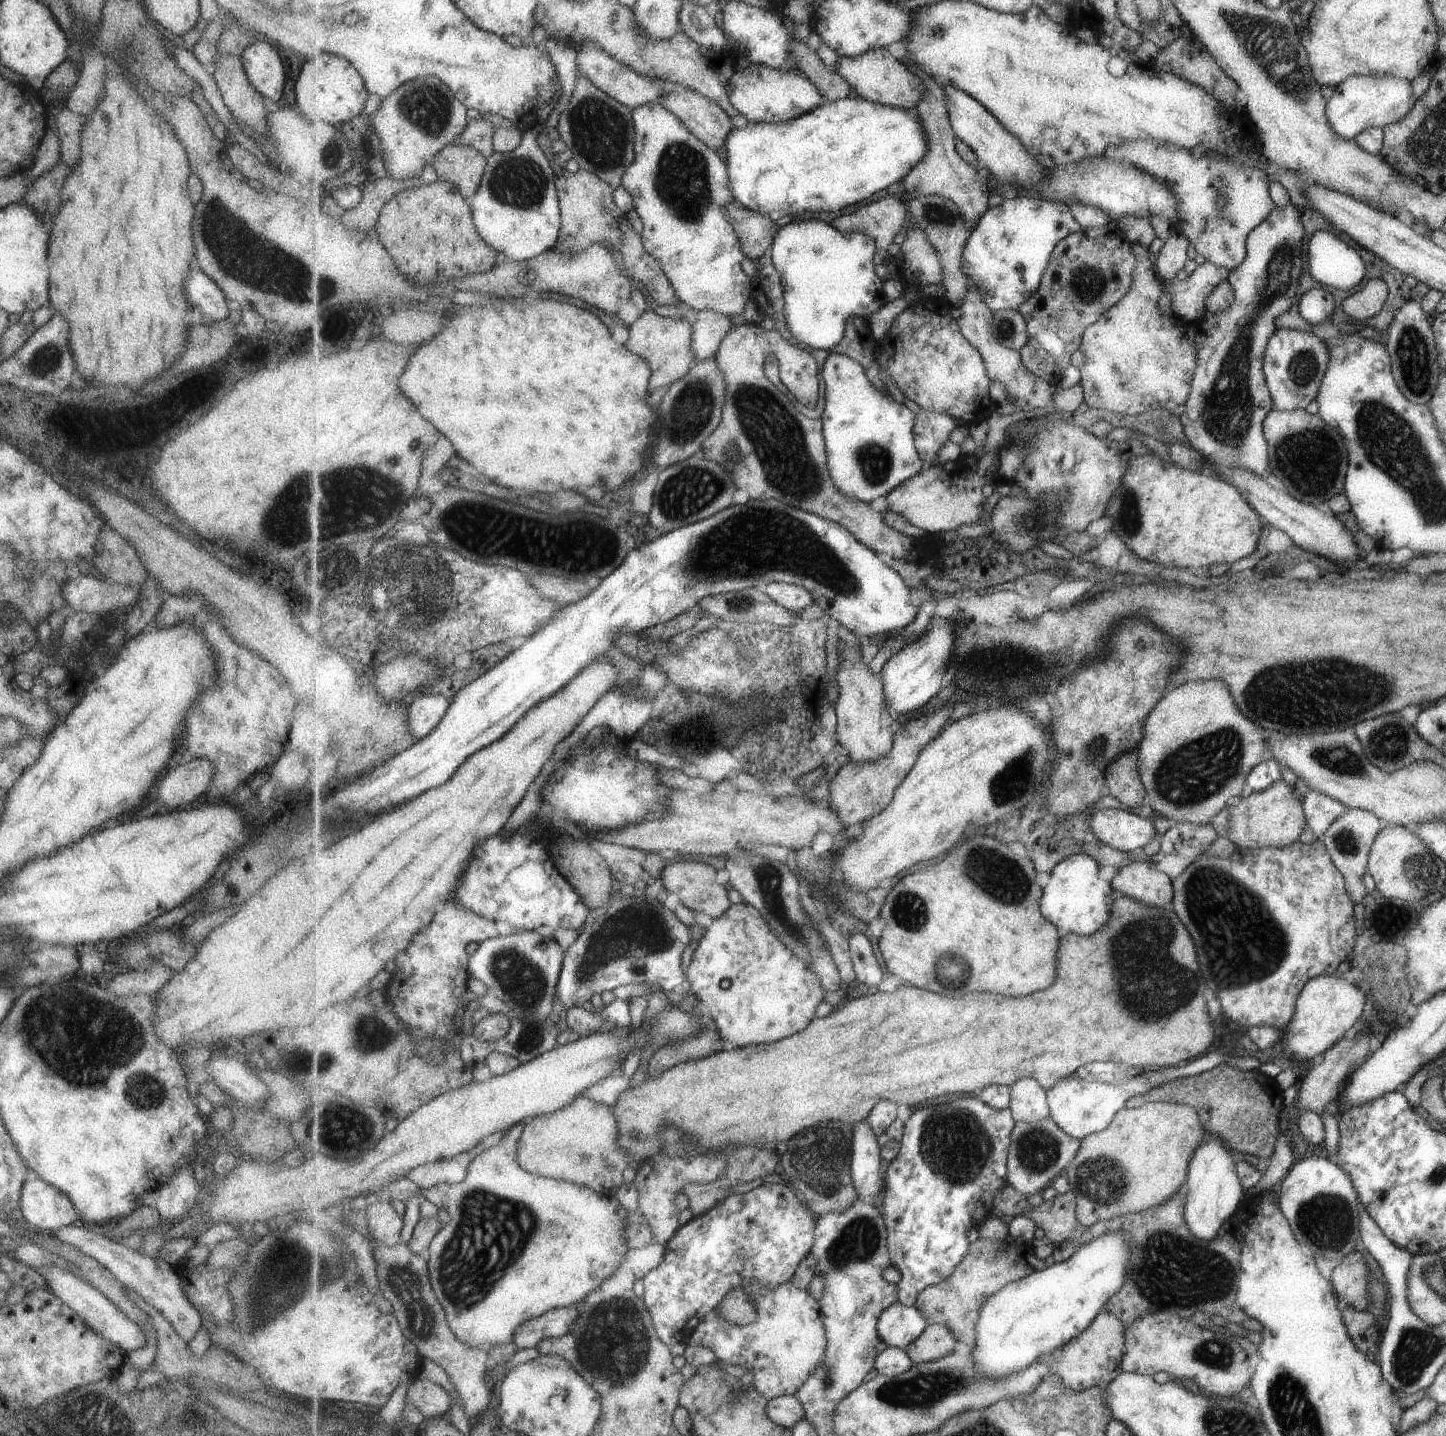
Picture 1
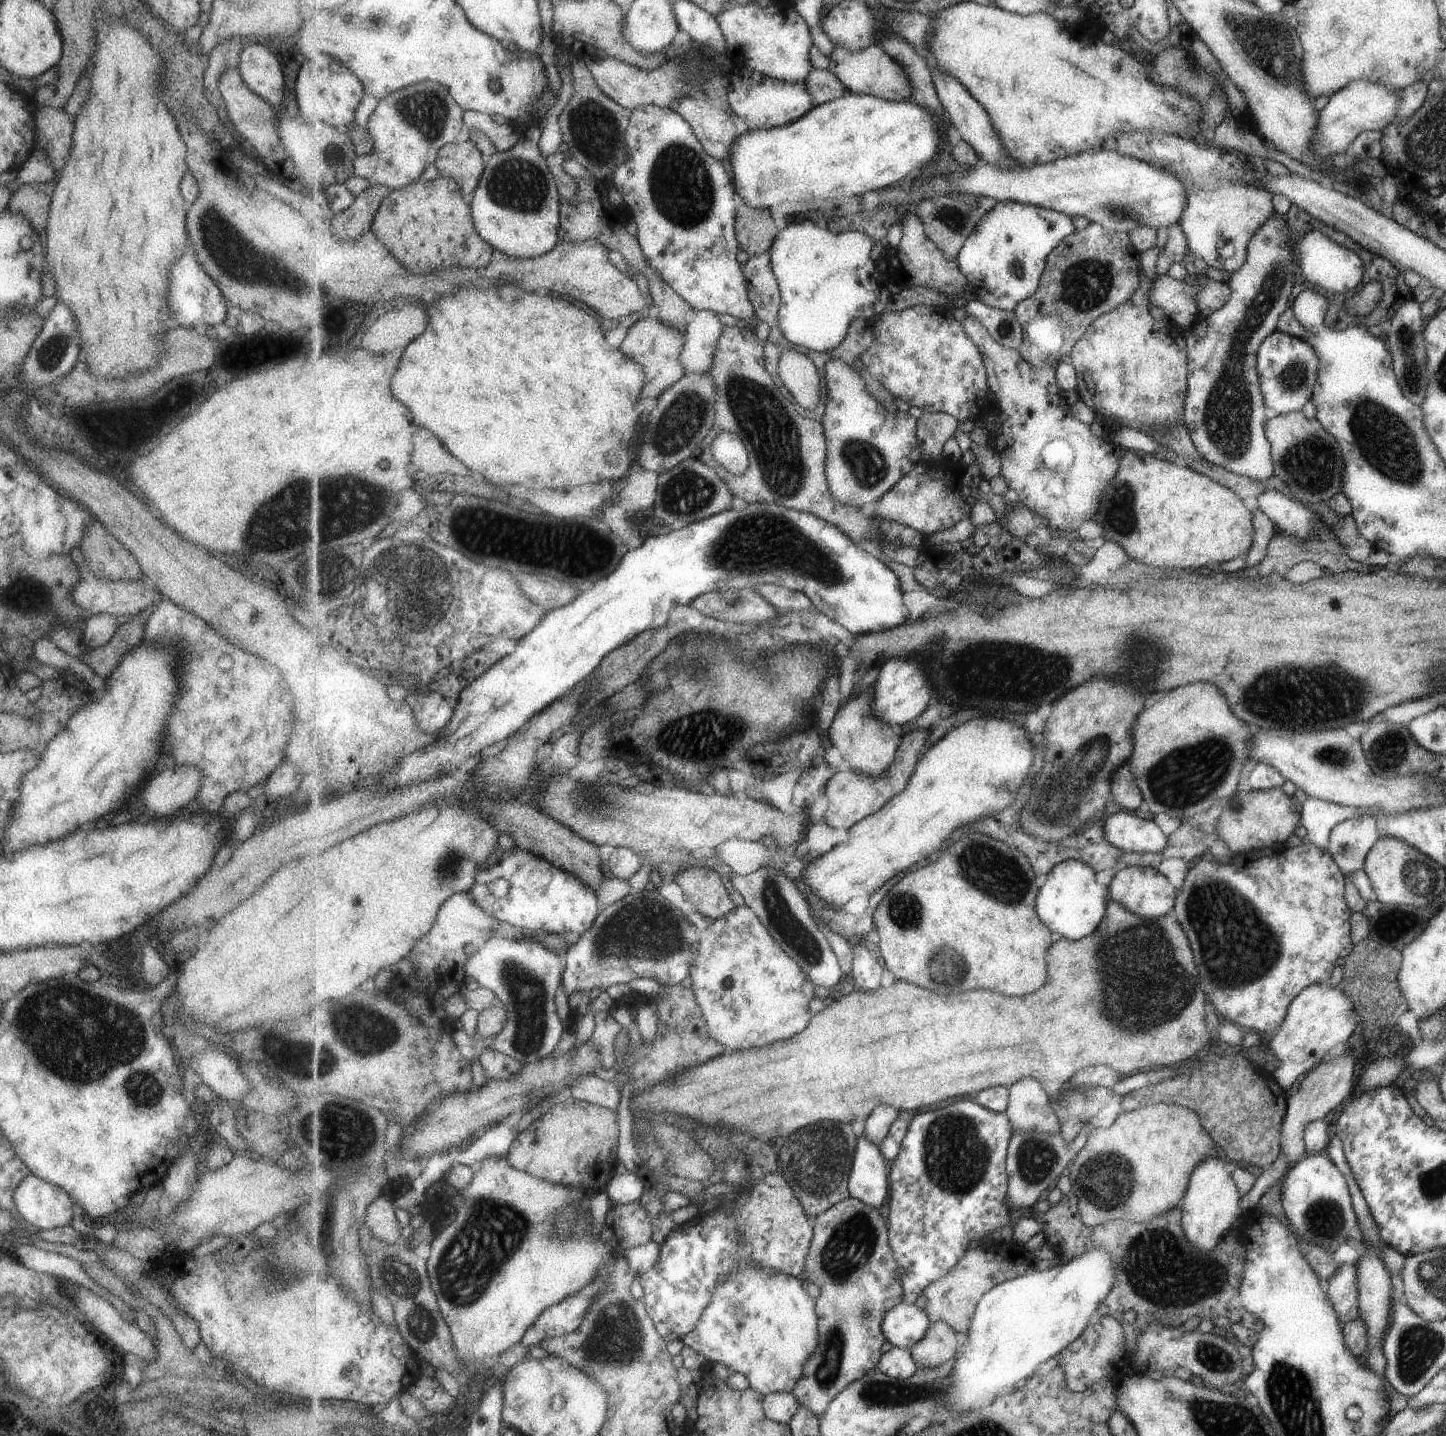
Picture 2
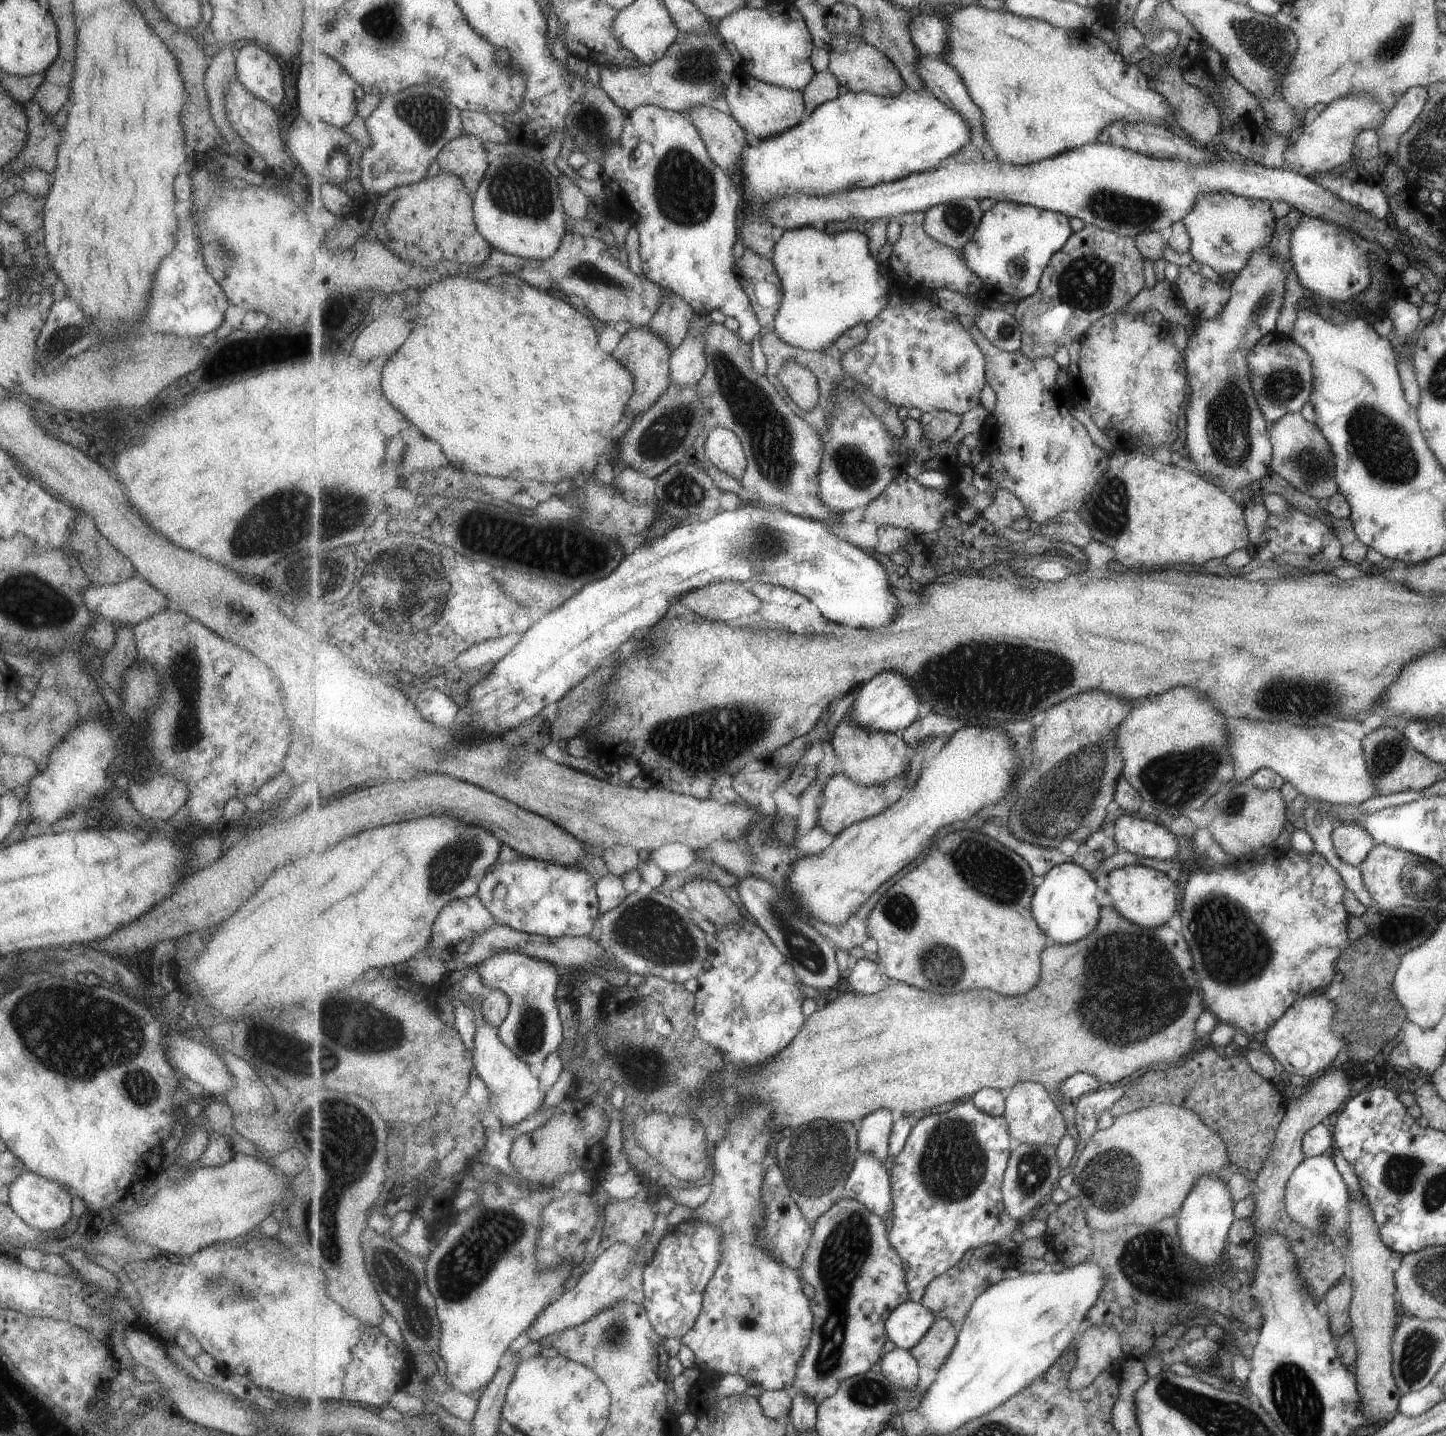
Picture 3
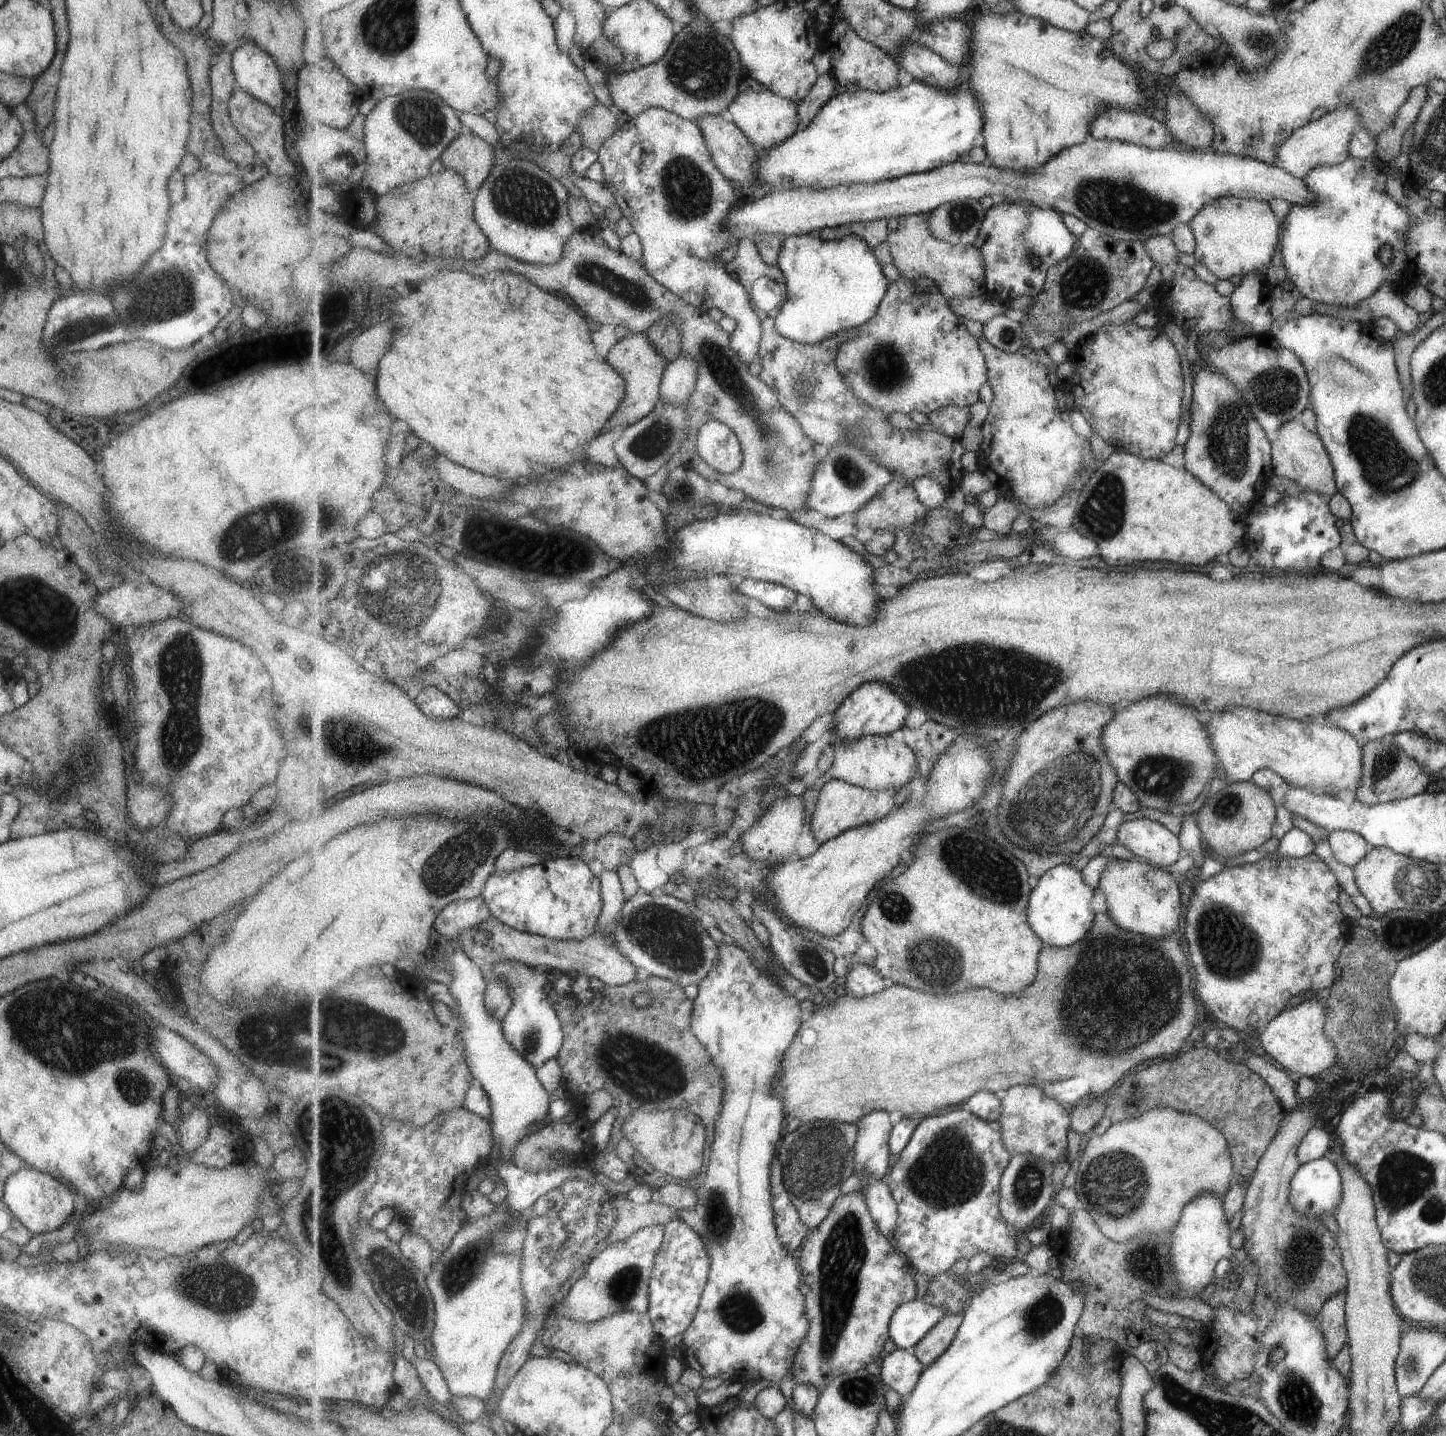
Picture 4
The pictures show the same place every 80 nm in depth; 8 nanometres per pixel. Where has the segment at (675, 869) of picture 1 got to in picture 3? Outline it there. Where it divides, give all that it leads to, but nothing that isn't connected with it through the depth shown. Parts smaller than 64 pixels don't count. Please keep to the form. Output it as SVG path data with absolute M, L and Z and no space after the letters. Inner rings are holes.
M694 876L688 883L685 882L683 891L687 894L691 906L703 914L703 916L717 926L717 928L722 929L730 924L743 921L739 906L729 898L726 888L721 886L719 882Z

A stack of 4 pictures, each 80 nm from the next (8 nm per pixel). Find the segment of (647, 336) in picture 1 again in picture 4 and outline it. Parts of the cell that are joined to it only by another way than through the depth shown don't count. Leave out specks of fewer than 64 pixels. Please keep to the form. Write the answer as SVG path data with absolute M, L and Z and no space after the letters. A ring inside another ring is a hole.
M643 333L628 334L626 337L623 337L609 351L606 359L626 380L626 400L622 402L618 412L608 421L602 434L623 423L627 423L628 426L635 424L653 412L653 409L662 400L662 376L665 374L666 366L668 365L662 352L658 351L656 346Z

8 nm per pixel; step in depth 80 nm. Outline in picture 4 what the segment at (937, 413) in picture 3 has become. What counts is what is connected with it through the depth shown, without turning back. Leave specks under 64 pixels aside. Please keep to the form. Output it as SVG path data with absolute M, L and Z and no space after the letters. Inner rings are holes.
M949 405L929 413L927 418L930 420L930 423L923 427L925 431L934 431L959 439L961 434L965 432L965 426L969 422L970 409Z

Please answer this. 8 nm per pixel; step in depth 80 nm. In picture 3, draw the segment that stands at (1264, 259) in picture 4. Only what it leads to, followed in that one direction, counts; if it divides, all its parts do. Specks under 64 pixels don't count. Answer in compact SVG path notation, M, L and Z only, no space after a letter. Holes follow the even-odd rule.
M1227 192L1199 197L1194 209L1182 220L1191 240L1192 261L1208 266L1219 277L1230 278L1239 273L1255 253L1268 248L1276 221L1269 201Z

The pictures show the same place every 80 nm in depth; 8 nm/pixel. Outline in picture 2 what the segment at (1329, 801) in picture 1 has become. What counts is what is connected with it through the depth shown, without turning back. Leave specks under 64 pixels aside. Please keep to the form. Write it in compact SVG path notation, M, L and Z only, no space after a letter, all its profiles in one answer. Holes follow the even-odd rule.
M1307 797L1301 804L1301 826L1304 840L1319 848L1327 848L1329 832L1335 824L1351 818L1369 814L1376 816L1379 812L1377 806L1352 807L1339 805L1315 797Z

